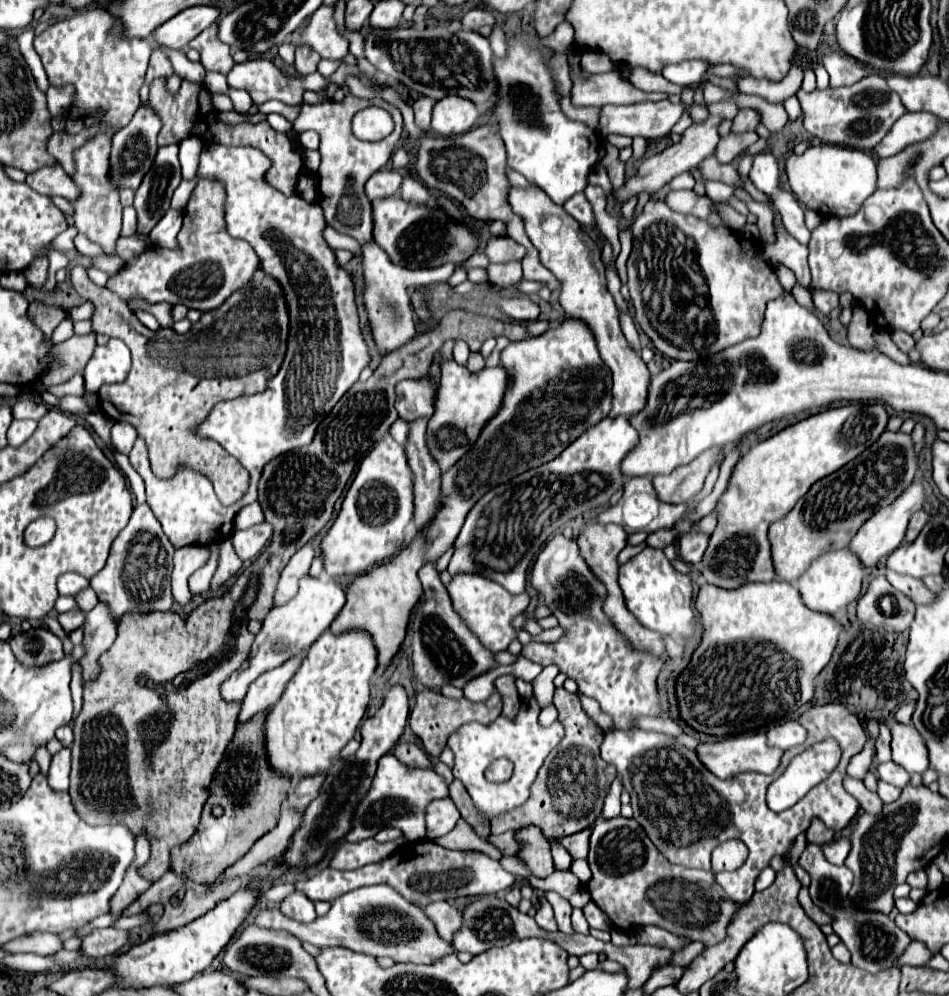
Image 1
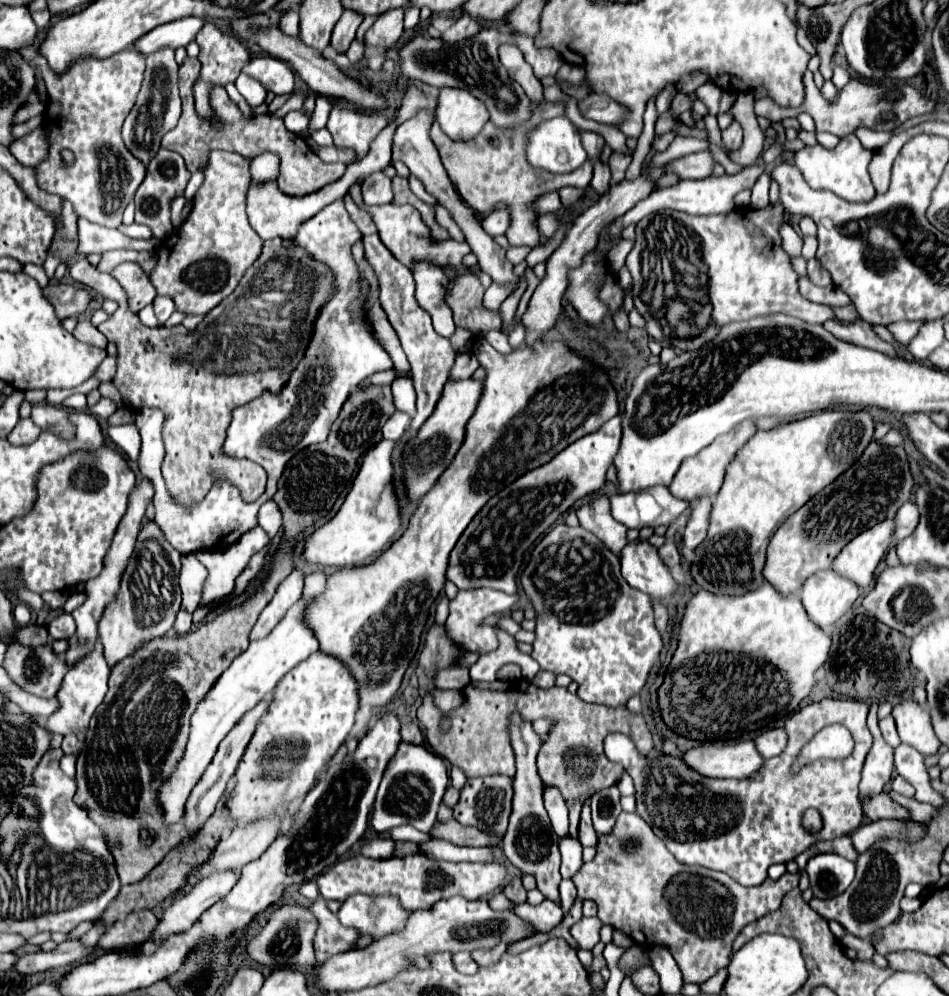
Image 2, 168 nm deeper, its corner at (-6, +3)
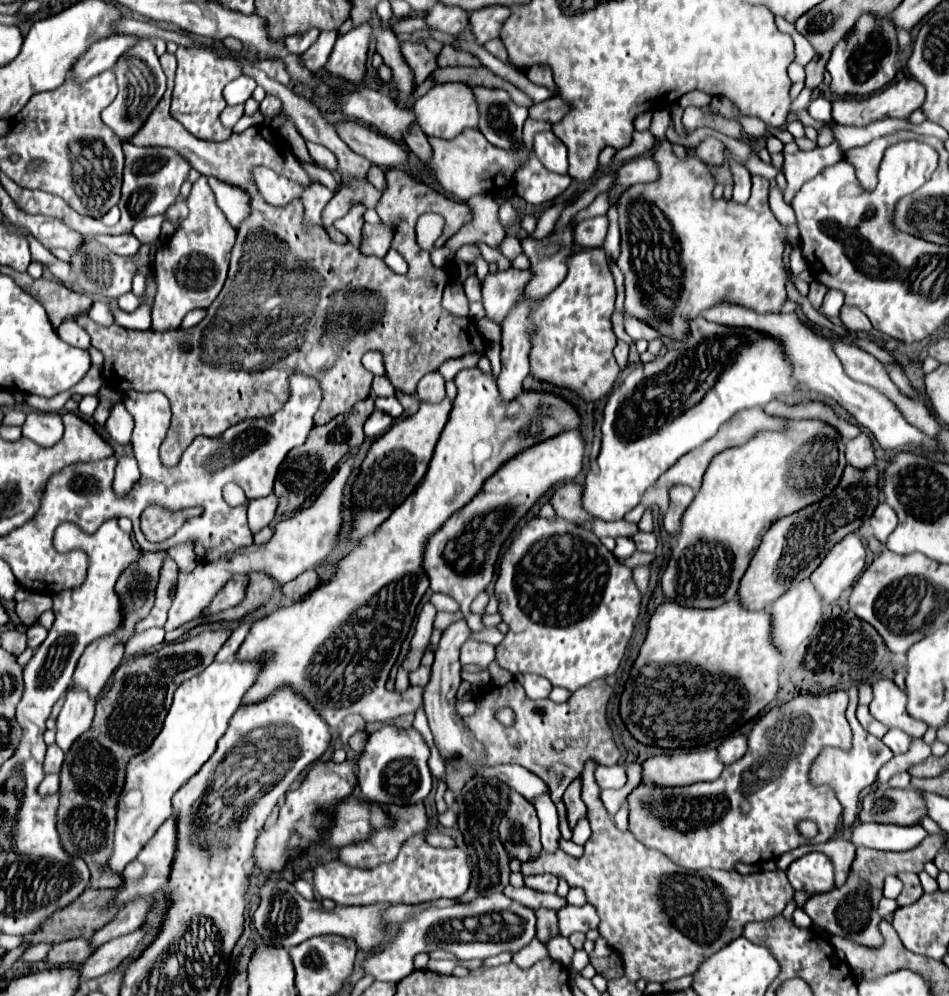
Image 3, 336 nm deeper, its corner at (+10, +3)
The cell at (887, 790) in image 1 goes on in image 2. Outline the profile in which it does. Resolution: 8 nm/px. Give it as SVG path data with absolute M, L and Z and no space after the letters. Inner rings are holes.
M896 776L894 780L892 780L892 790L894 792L898 792L898 794L904 794L904 796L914 796L914 788L906 782L906 780L902 780L900 776Z

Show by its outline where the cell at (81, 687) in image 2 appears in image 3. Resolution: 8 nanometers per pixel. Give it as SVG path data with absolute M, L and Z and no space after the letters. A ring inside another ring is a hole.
M66 692L66 702L56 720L56 744L68 752L76 738L80 738L92 724L94 700L88 700L84 692Z

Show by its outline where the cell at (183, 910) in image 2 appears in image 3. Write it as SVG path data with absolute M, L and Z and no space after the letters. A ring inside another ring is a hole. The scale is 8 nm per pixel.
M136 930L132 934L126 934L122 938L116 938L104 946L100 946L84 964L78 966L80 980L92 980L102 976L104 972L110 972L120 966L124 958L128 958L132 952L142 950L146 944L142 930Z

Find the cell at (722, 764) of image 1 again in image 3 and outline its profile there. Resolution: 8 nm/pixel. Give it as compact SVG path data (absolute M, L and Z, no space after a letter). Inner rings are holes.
M716 749L676 750L648 758L642 764L642 784L658 788L690 786L694 782L716 780L724 764L716 760Z

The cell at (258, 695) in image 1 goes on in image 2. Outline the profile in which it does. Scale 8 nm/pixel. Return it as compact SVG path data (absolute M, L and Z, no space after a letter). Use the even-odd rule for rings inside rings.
M268 694L268 696L266 696L264 700L260 700L260 702L258 702L250 712L246 712L246 714L242 716L242 720L240 720L240 722L230 730L230 734L220 742L218 752L216 752L216 756L212 758L210 766L206 768L206 772L204 772L202 780L194 786L194 790L192 790L190 798L188 798L188 804L186 804L188 828L192 830L192 834L194 834L194 832L198 832L198 830L202 828L202 824L208 820L208 816L214 812L214 808L216 808L218 800L220 800L220 798L222 798L222 794L226 792L228 782L230 782L230 778L234 776L236 766L238 766L238 762L240 762L240 758L242 758L244 750L246 750L246 746L250 744L252 732L256 730L256 726L258 726L258 722L260 722L260 718L268 712L268 704L270 704L270 700L272 700L272 694Z

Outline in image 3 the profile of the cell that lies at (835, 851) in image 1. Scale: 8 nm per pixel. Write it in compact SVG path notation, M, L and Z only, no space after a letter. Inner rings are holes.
M860 824L852 830L852 842L856 846L868 846L876 850L906 852L916 848L928 832L922 826L900 828L890 824Z

